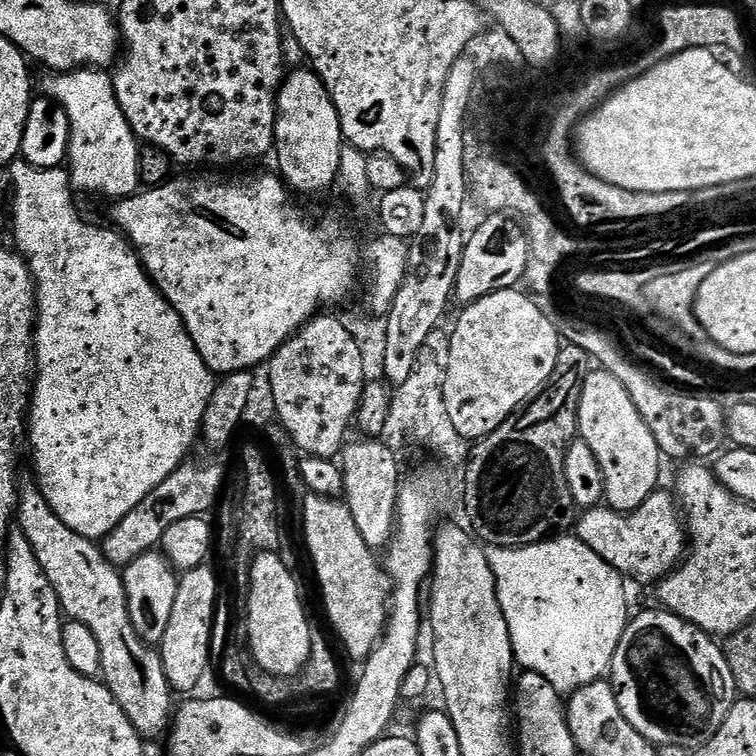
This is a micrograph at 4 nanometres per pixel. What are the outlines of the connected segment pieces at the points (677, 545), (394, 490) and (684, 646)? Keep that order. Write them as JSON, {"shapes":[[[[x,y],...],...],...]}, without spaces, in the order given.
{"shapes":[[[[657,490],[652,492],[650,498],[646,498],[646,502],[642,502],[642,506],[638,506],[638,510],[633,512],[616,512],[607,506],[587,509],[581,515],[584,517],[581,520],[579,517],[575,521],[574,534],[582,542],[586,542],[586,546],[590,546],[590,550],[594,550],[594,554],[598,554],[598,558],[602,558],[607,564],[614,566],[614,570],[618,570],[621,576],[629,581],[637,580],[640,584],[653,583],[652,585],[655,585],[663,580],[686,555],[685,521],[678,511],[678,504],[674,499],[673,493],[664,491]]],[[[363,438],[357,444],[349,443],[342,452],[342,467],[344,469],[344,495],[354,522],[358,526],[358,534],[366,538],[366,542],[374,550],[387,549],[392,542],[392,534],[396,530],[398,523],[398,501],[400,499],[400,489],[402,487],[402,469],[395,462],[395,454],[387,449],[379,439]]],[[[663,610],[655,611],[656,612],[640,612],[637,616],[635,613],[635,615],[629,619],[626,630],[622,634],[622,642],[618,642],[618,650],[614,650],[614,658],[612,659],[610,669],[612,689],[618,698],[618,706],[626,718],[626,722],[630,722],[630,726],[634,726],[634,730],[638,730],[638,734],[642,734],[644,739],[659,747],[680,746],[689,750],[702,748],[710,742],[710,738],[714,738],[714,734],[718,734],[722,722],[726,722],[726,714],[730,714],[733,704],[735,704],[738,699],[738,689],[734,682],[734,674],[730,674],[730,666],[724,657],[723,647],[721,647],[713,637],[709,636],[708,633],[703,632],[698,626],[694,626],[690,622],[678,618],[673,612],[665,612]]]]}

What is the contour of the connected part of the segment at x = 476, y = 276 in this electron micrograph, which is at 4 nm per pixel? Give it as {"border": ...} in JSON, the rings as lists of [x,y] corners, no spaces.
{"border":[[[488,214],[483,218],[485,220],[477,226],[476,233],[467,237],[461,254],[454,296],[464,306],[503,288],[516,288],[528,270],[530,253],[524,225],[508,214]]]}

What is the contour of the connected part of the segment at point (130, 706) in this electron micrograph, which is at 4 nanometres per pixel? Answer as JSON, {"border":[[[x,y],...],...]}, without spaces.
{"border":[[[35,475],[19,477],[14,520],[18,531],[26,534],[26,542],[30,542],[34,558],[38,558],[38,566],[46,570],[46,578],[50,578],[50,586],[54,586],[58,594],[61,613],[71,623],[86,626],[90,634],[94,634],[98,650],[102,650],[100,676],[118,706],[122,706],[141,737],[163,737],[172,723],[174,693],[159,651],[138,638],[130,622],[121,569],[105,558],[104,549],[97,541],[70,530],[70,526],[54,514]]]}

